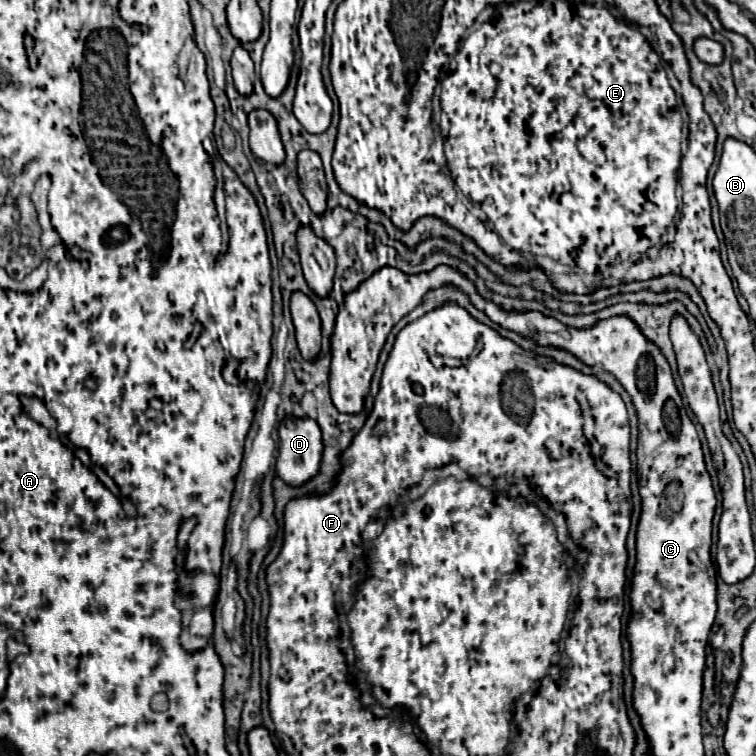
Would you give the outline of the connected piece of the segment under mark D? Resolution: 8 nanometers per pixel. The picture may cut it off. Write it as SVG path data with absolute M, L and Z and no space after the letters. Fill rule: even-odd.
M287 416L279 424L279 456L277 456L275 470L277 470L277 476L283 482L287 482L291 486L301 486L303 482L307 482L309 478L313 478L319 472L321 452L323 452L321 430L319 430L319 426L317 426L315 420Z

